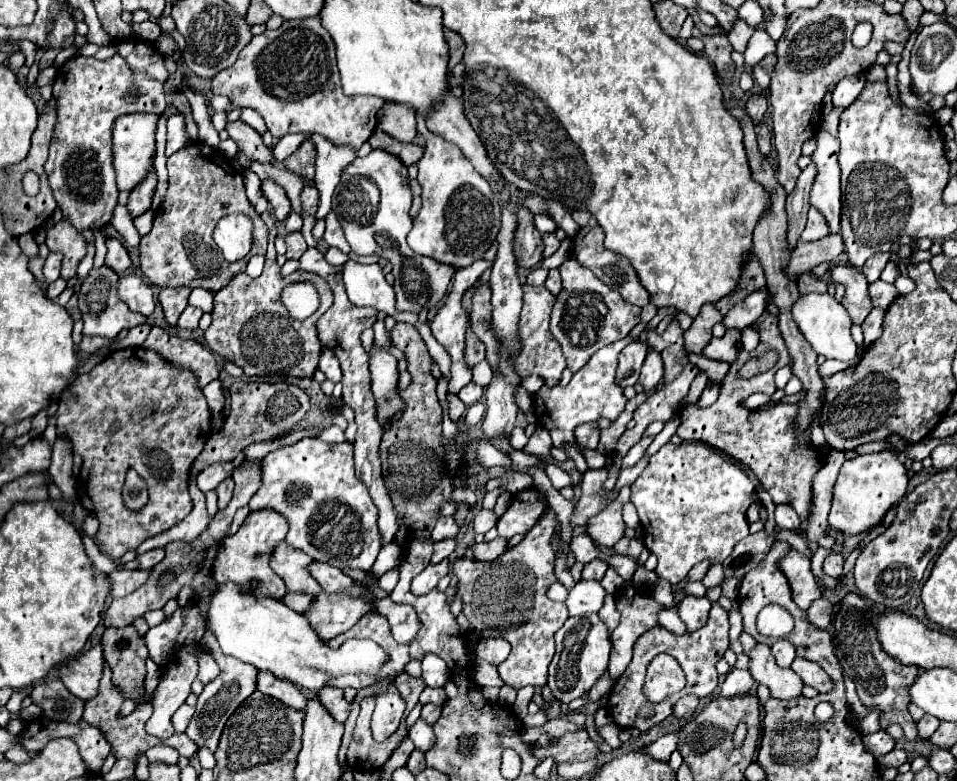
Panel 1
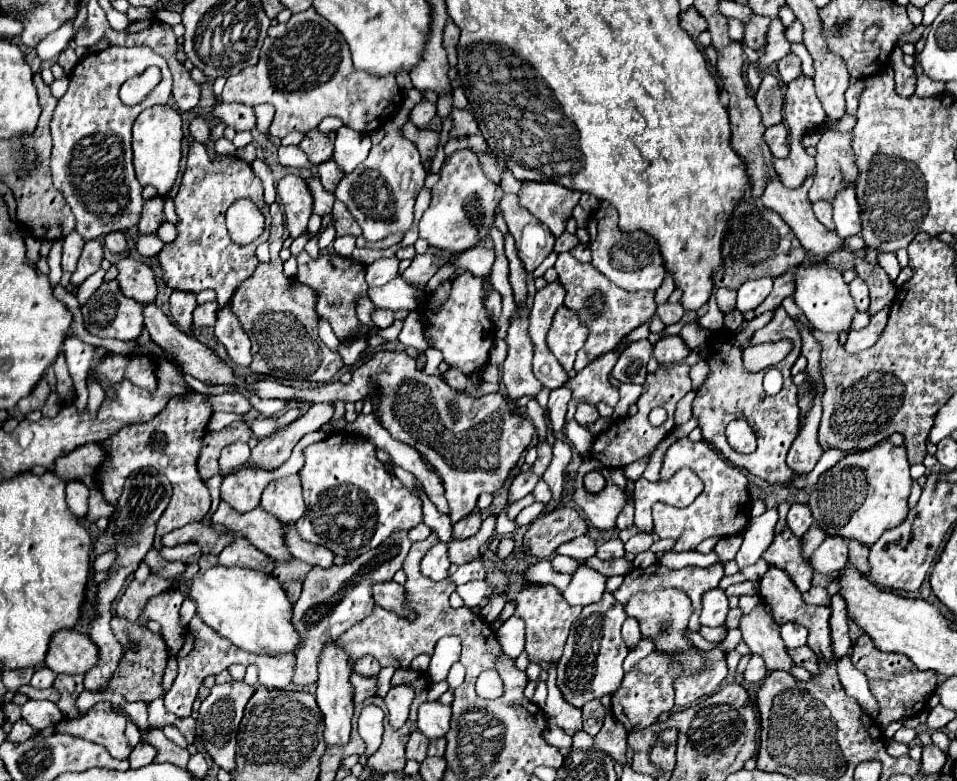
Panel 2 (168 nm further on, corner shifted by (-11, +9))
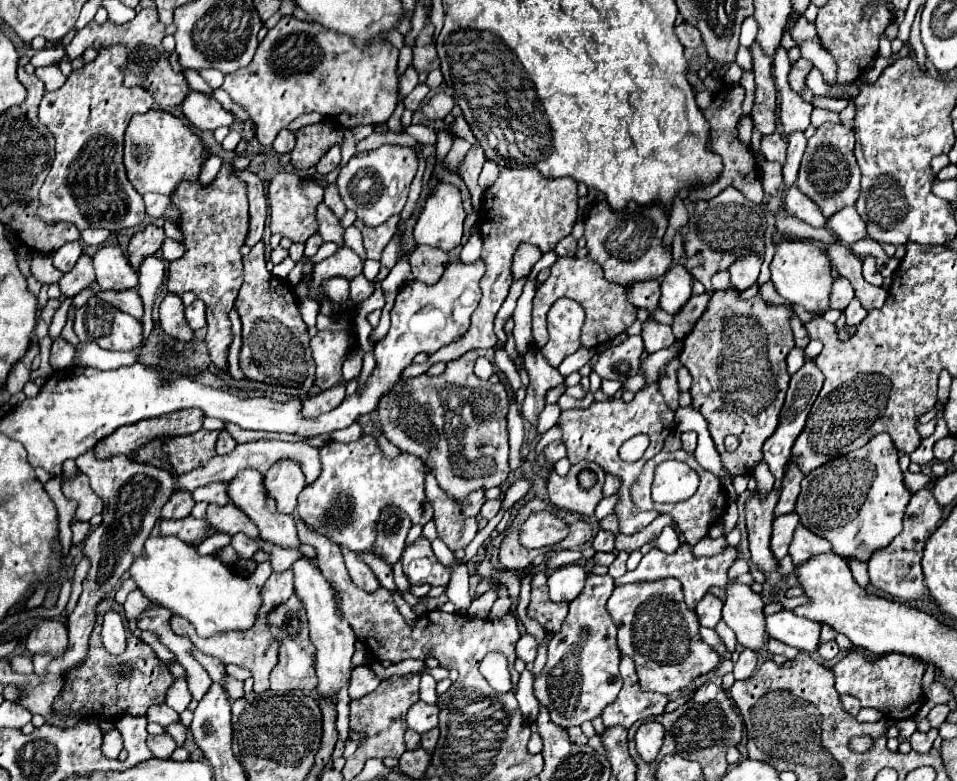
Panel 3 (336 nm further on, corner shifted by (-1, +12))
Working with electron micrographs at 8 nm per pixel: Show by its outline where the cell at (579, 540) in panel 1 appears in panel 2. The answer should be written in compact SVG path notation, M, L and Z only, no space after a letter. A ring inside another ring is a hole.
M584 534L584 536L578 536L578 538L574 538L574 540L558 546L556 554L566 554L566 556L576 558L578 562L584 562L586 558L590 558L590 556L596 554L596 548L598 548L596 540L590 538L588 534Z

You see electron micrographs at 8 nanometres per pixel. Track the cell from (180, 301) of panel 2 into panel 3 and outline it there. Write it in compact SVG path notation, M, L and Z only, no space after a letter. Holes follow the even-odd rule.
M168 293L164 297L160 305L160 327L164 329L164 333L182 343L190 343L194 339L194 331L188 327L184 319L184 303L178 295Z

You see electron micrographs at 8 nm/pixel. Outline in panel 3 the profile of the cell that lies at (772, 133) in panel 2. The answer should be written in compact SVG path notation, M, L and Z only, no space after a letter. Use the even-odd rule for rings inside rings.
M772 133L770 137L762 137L760 153L766 157L766 161L778 161L780 165L786 163L786 139L782 133Z

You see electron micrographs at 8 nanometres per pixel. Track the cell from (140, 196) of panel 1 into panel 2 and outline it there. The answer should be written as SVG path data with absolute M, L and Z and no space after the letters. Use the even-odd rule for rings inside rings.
M160 194L148 198L144 202L144 208L142 208L142 214L140 214L140 222L138 222L138 230L140 232L156 232L156 228L166 220L164 214L162 214L162 208L164 208L164 198Z

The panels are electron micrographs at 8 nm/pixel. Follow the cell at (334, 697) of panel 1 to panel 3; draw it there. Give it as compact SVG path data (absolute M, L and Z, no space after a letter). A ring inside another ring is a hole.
M360 665L352 669L352 679L350 679L350 697L358 699L368 695L370 691L374 691L378 687L380 679L378 675L368 667L368 665Z

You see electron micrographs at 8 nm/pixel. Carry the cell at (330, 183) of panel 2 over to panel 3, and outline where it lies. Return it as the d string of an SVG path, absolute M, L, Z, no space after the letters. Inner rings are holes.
M334 145L334 147L322 157L322 161L316 165L316 171L318 171L320 175L326 175L326 173L334 171L338 165L340 165L340 145Z

